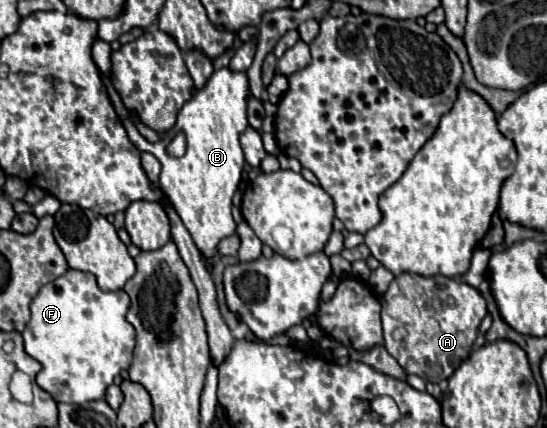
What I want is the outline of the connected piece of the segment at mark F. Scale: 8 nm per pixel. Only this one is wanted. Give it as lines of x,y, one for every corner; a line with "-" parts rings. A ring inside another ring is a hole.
69,269
65,275
47,283
31,303
31,321
23,331
25,351
43,365
37,375
37,383
45,389
55,401
63,403
87,403
105,397
107,387
115,377
131,365
133,357
133,327
125,319
129,309
129,297
125,291
101,291
91,273

